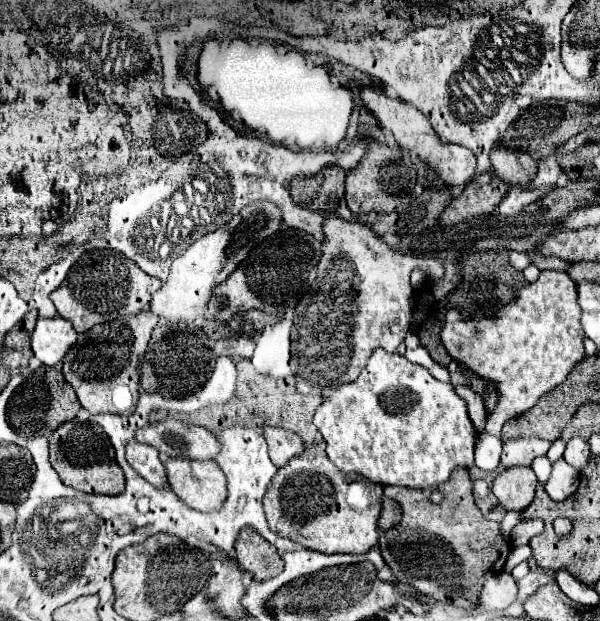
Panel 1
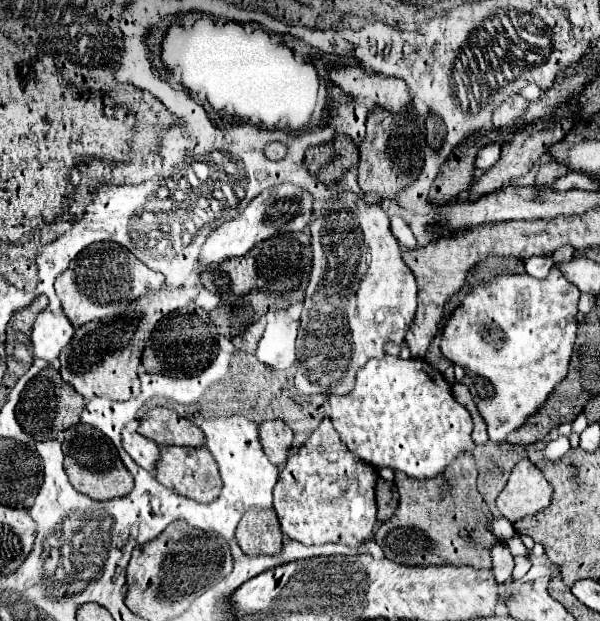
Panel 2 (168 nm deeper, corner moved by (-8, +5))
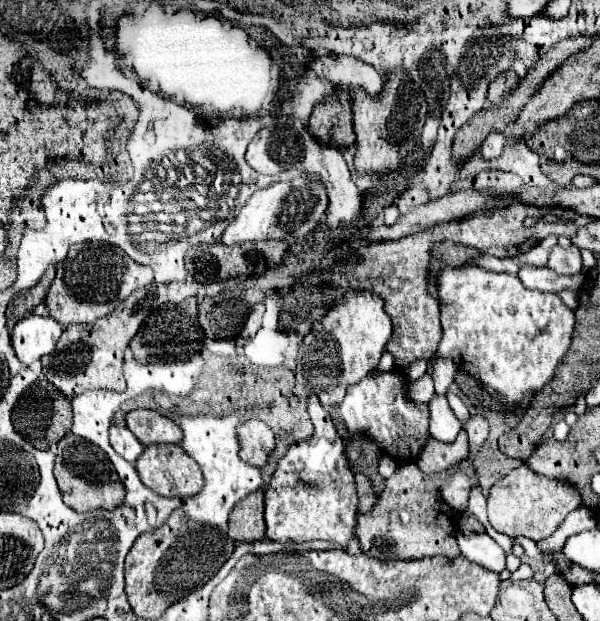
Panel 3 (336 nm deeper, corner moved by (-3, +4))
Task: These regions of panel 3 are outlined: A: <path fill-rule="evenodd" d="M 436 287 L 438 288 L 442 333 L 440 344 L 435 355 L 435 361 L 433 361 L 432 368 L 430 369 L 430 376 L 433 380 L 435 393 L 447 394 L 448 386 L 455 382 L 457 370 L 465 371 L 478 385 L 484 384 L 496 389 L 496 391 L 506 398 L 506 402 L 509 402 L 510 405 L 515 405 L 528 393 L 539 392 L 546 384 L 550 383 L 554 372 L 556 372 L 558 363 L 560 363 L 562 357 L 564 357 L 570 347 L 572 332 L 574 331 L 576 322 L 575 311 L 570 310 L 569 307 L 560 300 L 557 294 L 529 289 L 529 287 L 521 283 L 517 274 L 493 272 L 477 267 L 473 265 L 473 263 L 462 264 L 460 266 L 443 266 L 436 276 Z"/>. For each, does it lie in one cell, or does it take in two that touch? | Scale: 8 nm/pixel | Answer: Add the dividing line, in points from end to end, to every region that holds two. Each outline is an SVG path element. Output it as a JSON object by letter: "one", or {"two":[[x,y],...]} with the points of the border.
{"A":{"two":[[435,358],[447,357],[456,365],[457,369]]}}

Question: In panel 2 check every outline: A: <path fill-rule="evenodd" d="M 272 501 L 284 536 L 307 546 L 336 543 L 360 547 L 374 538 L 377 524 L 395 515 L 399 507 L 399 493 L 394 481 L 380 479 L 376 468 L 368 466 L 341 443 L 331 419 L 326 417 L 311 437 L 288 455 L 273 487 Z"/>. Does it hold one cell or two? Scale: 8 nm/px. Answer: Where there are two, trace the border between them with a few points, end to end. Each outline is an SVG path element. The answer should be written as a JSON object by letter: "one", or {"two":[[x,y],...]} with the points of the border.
{"A":{"two":[[379,478],[375,484],[375,515],[379,522]]}}

